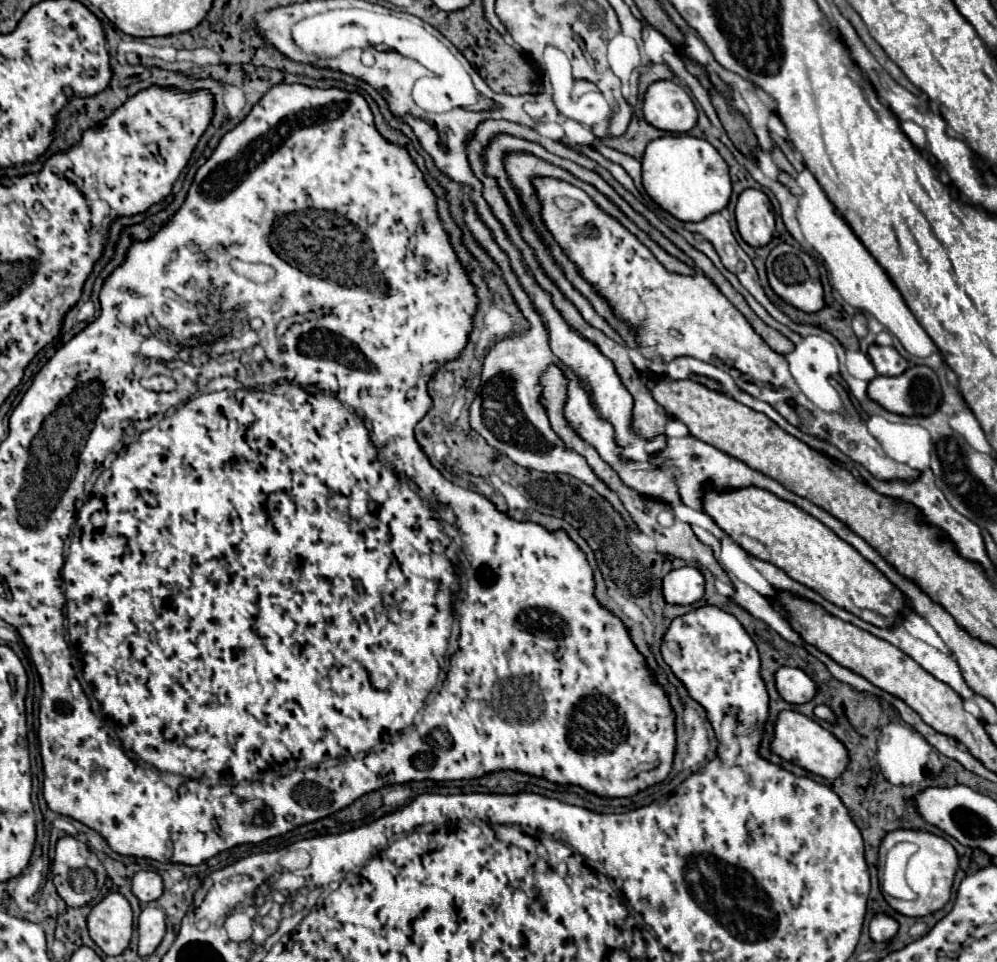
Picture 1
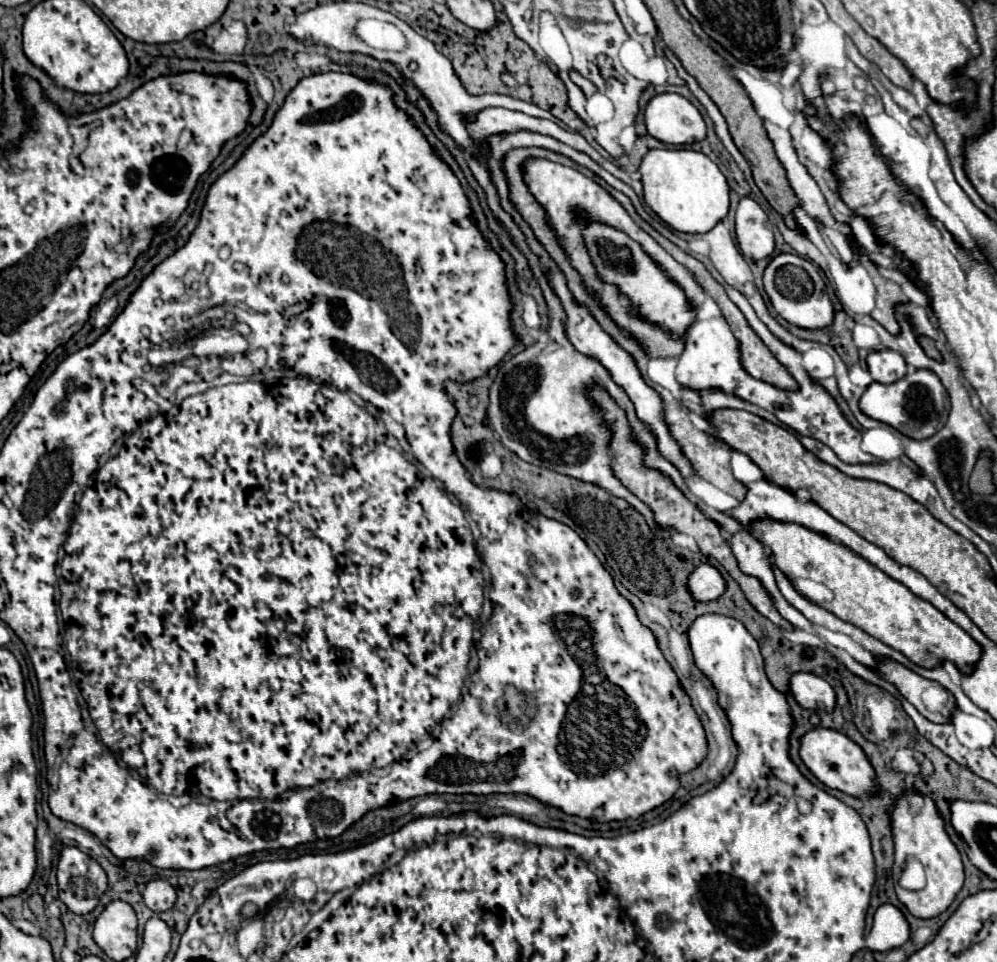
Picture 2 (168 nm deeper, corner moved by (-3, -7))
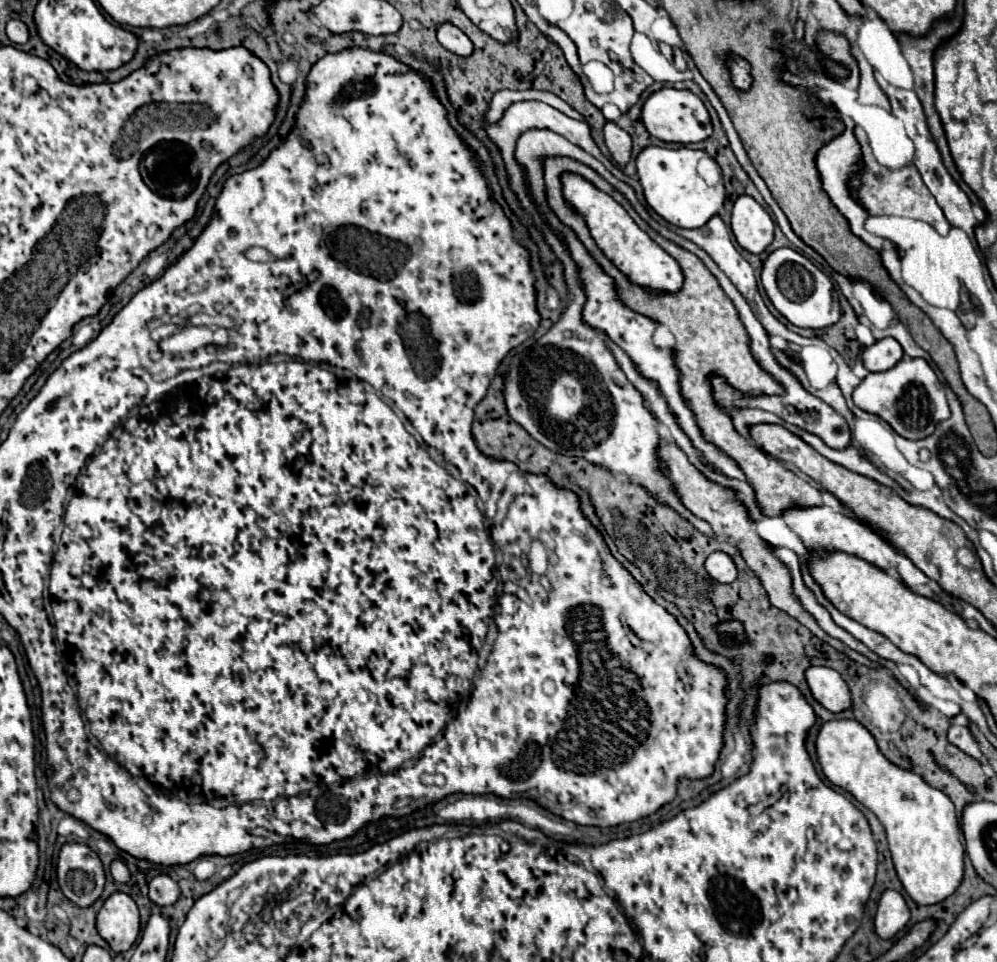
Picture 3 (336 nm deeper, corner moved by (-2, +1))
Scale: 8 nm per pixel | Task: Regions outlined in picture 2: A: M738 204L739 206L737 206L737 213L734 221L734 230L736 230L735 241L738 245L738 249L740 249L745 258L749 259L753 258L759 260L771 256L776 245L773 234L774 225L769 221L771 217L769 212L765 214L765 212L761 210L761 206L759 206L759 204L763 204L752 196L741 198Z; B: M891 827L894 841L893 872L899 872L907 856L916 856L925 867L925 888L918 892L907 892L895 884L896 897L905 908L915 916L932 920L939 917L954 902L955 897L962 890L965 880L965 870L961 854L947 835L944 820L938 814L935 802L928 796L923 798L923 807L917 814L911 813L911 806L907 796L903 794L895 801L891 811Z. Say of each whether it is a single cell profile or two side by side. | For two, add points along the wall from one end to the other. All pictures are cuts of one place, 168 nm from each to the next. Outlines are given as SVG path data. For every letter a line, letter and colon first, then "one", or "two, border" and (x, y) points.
A: one
B: one

